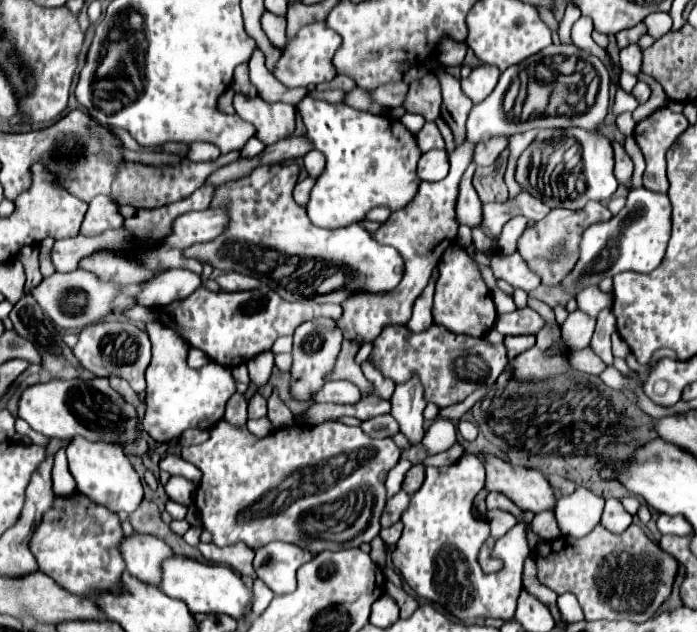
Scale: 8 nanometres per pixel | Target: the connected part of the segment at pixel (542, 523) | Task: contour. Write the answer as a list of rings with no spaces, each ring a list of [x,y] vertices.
[[[552,509],[536,513],[534,519],[532,519],[532,529],[536,529],[536,531],[544,529],[544,533],[540,533],[540,537],[546,539],[546,541],[548,539],[556,539],[560,535],[560,529],[556,527],[556,519],[554,519],[554,511]]]

